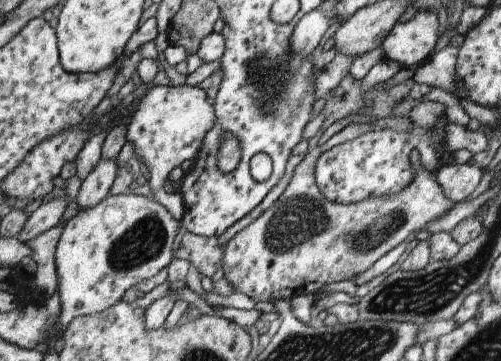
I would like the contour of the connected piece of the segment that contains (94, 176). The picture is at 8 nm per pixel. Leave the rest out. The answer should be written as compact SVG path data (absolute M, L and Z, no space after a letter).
M100 158L94 170L82 181L82 187L74 200L80 209L94 208L107 198L117 172L115 160Z

